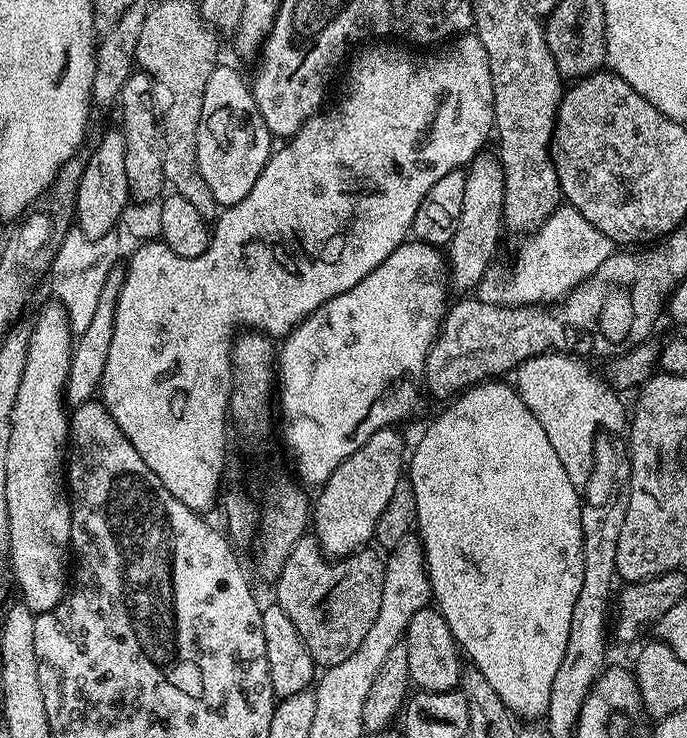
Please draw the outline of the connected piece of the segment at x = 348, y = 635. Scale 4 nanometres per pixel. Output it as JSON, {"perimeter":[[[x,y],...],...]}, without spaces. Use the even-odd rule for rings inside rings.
{"perimeter":[[[305,534],[294,546],[290,558],[286,558],[286,576],[280,576],[274,582],[275,603],[279,604],[282,610],[286,610],[286,614],[290,614],[290,622],[294,622],[294,630],[298,630],[306,650],[310,650],[310,658],[321,669],[333,668],[338,666],[338,662],[346,662],[348,653],[358,650],[362,638],[366,638],[366,630],[372,625],[382,606],[384,560],[381,557],[378,558],[375,551],[366,550],[366,580],[368,580],[370,596],[354,598],[356,610],[350,610],[350,608],[338,610],[338,638],[332,640],[332,634],[328,632],[330,626],[312,624],[312,622],[316,622],[316,616],[320,614],[320,610],[314,610],[318,600],[324,596],[324,592],[334,584],[334,580],[340,574],[344,574],[344,572],[340,566],[336,566],[336,558],[326,558],[320,551],[320,545],[317,544],[315,535]],[[283,578],[286,578],[286,582]],[[288,582],[294,582],[294,584],[292,584],[292,588],[286,586],[286,592],[284,592],[284,584],[288,584]],[[320,584],[324,584],[326,590],[322,590]]]}

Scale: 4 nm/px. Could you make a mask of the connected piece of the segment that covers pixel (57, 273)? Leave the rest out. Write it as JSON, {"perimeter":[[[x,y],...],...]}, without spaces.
{"perimeter":[[[75,226],[69,228],[66,238],[59,241],[58,249],[51,257],[52,292],[57,296],[59,307],[68,316],[68,325],[73,333],[84,332],[93,319],[98,307],[98,298],[110,272],[117,267],[122,245],[115,232],[102,234],[102,238],[86,238],[82,230]]]}

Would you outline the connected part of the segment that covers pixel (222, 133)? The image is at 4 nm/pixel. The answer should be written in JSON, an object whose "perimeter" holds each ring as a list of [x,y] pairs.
{"perimeter":[[[218,64],[206,84],[198,126],[199,173],[217,205],[225,208],[237,204],[253,189],[273,146],[273,137],[258,113],[249,83],[236,69]]]}

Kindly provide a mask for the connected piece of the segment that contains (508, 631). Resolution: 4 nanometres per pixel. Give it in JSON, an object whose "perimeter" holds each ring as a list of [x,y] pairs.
{"perimeter":[[[500,378],[485,380],[481,383],[474,384],[470,388],[465,388],[447,405],[448,408],[441,416],[436,416],[432,420],[432,425],[424,432],[424,437],[416,444],[416,449],[411,449],[410,459],[406,464],[406,478],[412,484],[414,490],[414,502],[416,503],[416,522],[415,531],[418,533],[420,545],[424,548],[424,561],[428,567],[428,577],[430,578],[430,586],[432,587],[432,600],[436,611],[442,614],[442,618],[446,618],[446,626],[450,626],[450,630],[454,634],[457,645],[465,657],[470,659],[471,667],[482,670],[482,674],[486,674],[486,682],[490,682],[490,686],[494,686],[498,698],[502,698],[502,702],[508,708],[508,711],[517,717],[525,716],[523,719],[528,722],[535,721],[537,718],[543,717],[547,710],[547,704],[550,702],[550,690],[554,683],[555,674],[558,672],[558,666],[563,662],[563,655],[566,654],[567,639],[570,636],[571,615],[574,614],[574,604],[578,601],[579,590],[583,582],[583,530],[582,518],[580,517],[580,505],[582,503],[582,492],[574,486],[574,482],[570,482],[570,474],[566,474],[566,466],[562,466],[562,461],[558,458],[558,454],[554,454],[554,446],[550,446],[550,438],[546,438],[546,430],[542,430],[542,422],[538,422],[538,418],[534,418],[534,414],[526,406],[526,402],[522,402],[519,392],[511,383],[503,384],[505,381]]]}

